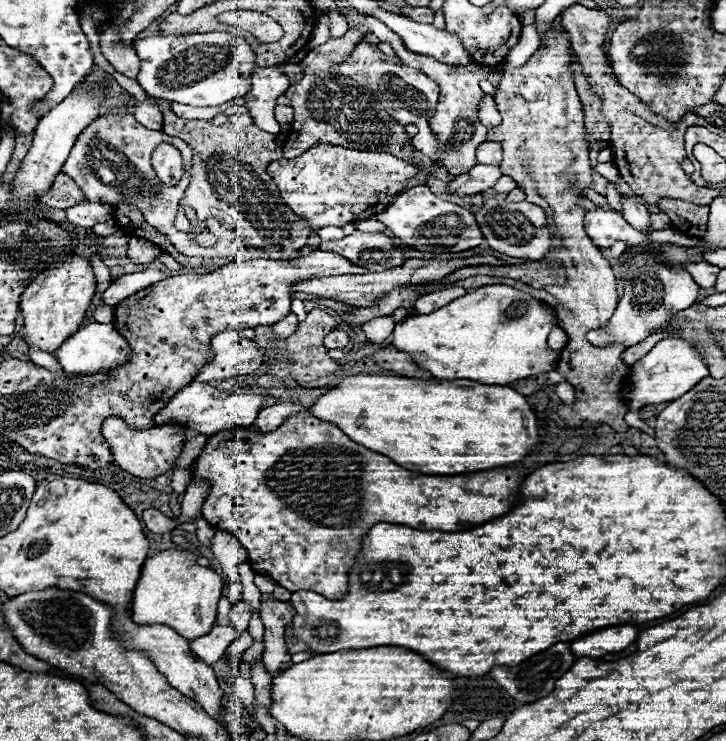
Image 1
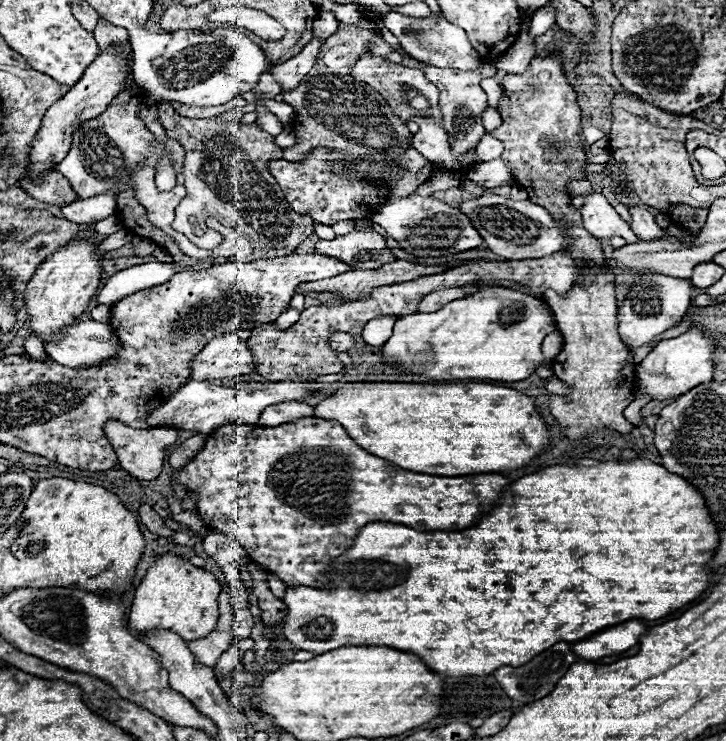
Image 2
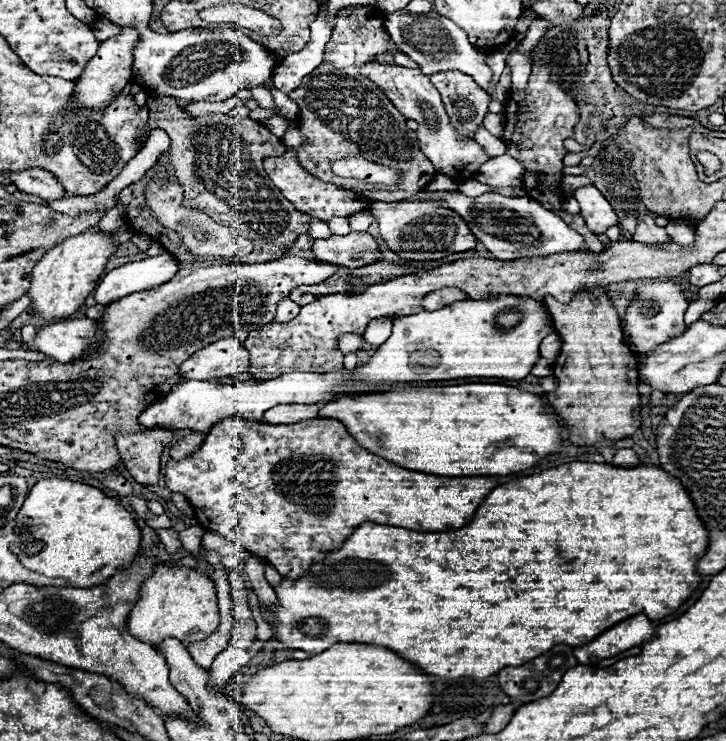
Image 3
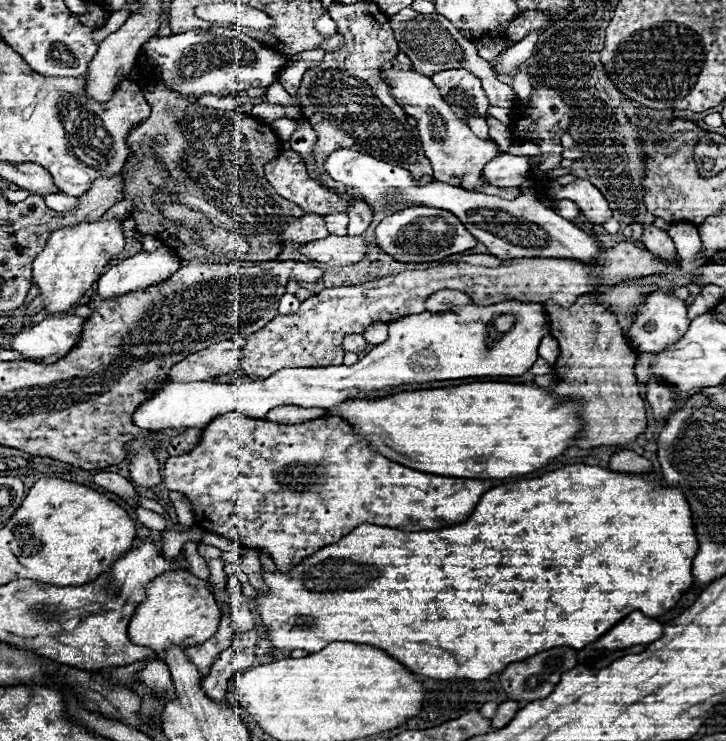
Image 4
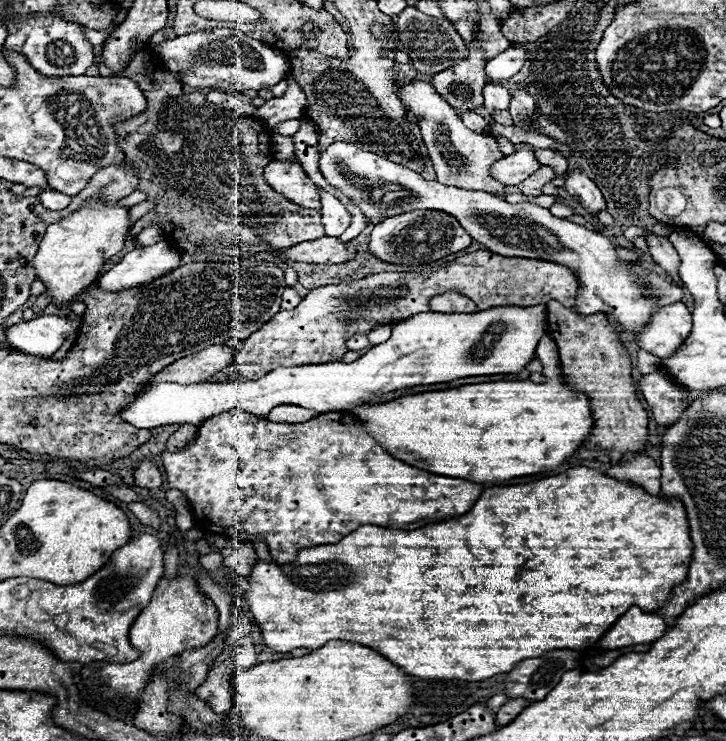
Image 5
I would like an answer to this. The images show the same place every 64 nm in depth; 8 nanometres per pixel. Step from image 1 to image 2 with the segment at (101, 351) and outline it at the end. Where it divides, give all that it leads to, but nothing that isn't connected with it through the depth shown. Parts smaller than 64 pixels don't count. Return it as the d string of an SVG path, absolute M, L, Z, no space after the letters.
M78 320L72 326L66 326L62 340L44 344L46 354L68 368L100 364L112 358L118 348L112 328L96 320Z

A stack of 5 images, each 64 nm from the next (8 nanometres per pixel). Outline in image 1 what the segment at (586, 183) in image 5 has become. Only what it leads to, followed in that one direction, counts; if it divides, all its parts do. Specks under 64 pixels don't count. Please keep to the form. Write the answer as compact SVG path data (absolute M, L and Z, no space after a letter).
M594 206L592 210L586 210L584 226L588 236L594 240L598 248L610 248L616 240L624 240L632 246L638 246L648 240L646 234L640 234L634 230L620 212L606 210L600 206Z

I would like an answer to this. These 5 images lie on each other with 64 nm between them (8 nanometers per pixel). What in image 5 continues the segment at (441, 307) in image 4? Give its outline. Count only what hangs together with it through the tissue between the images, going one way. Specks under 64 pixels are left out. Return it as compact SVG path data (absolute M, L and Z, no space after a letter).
M446 292L446 294L440 294L440 296L434 296L430 300L430 310L432 312L440 312L440 314L458 314L458 312L464 312L464 314L474 314L478 308L472 300L464 298L462 294L456 294L456 292Z

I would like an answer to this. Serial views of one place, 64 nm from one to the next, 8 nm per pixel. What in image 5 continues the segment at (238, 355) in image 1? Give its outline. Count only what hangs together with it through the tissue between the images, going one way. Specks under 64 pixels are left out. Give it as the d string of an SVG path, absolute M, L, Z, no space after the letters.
M226 344L208 346L192 356L184 356L184 358L172 362L170 366L166 366L164 372L156 374L148 382L148 386L156 384L156 382L204 382L212 374L230 366L234 352L236 350Z

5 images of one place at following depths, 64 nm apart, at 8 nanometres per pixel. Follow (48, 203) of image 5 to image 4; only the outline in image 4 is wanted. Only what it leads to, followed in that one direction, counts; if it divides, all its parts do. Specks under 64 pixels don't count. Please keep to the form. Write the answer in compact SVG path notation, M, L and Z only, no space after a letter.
M62 192L48 194L48 196L44 196L44 200L46 200L46 206L50 206L56 212L68 212L68 210L74 210L78 206L78 200L74 196L68 196Z

